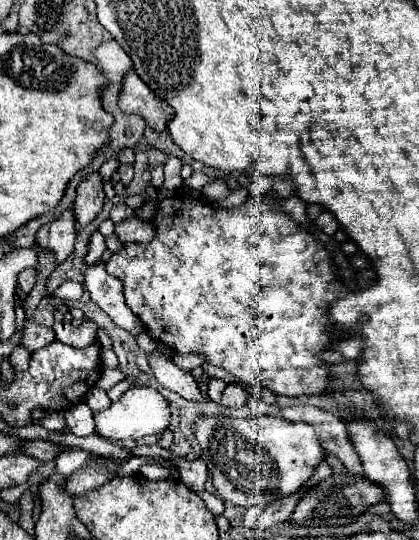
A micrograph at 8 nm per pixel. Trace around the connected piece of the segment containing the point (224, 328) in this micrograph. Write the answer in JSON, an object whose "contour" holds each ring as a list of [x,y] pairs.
{"contour":[[[174,196],[174,198],[166,198],[158,204],[158,216],[156,216],[156,238],[148,244],[126,244],[122,252],[114,254],[110,258],[110,262],[106,262],[106,270],[120,278],[124,284],[124,296],[126,296],[126,304],[130,306],[130,310],[142,320],[142,324],[148,328],[150,336],[158,342],[168,344],[172,350],[184,354],[184,352],[196,352],[196,354],[204,354],[208,358],[208,364],[214,364],[218,368],[228,370],[234,378],[242,380],[242,382],[258,382],[260,386],[270,388],[276,394],[282,396],[324,396],[326,384],[330,382],[330,368],[318,360],[316,356],[328,348],[330,338],[332,338],[332,322],[328,316],[328,304],[346,296],[348,290],[340,284],[336,268],[330,260],[330,256],[326,254],[324,246],[320,242],[314,240],[312,234],[308,234],[306,230],[302,230],[300,224],[296,224],[292,218],[288,218],[286,214],[282,214],[276,208],[278,200],[246,200],[240,208],[234,210],[224,210],[218,212],[216,206],[208,204],[202,198],[194,198],[194,196]]]}

